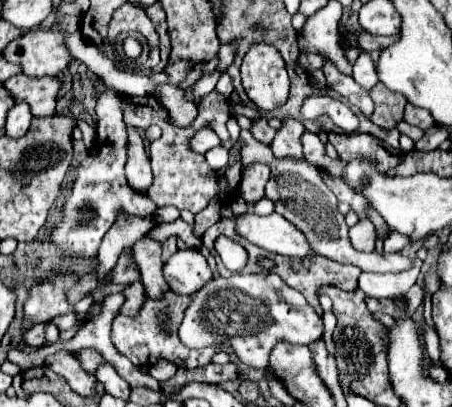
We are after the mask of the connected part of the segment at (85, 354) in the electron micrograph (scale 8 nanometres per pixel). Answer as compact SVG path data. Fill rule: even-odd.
M84 348L76 351L75 356L81 363L86 374L96 374L96 370L102 366L102 364L108 364L108 360L104 360L104 356L100 356L100 352L92 350L92 348Z

